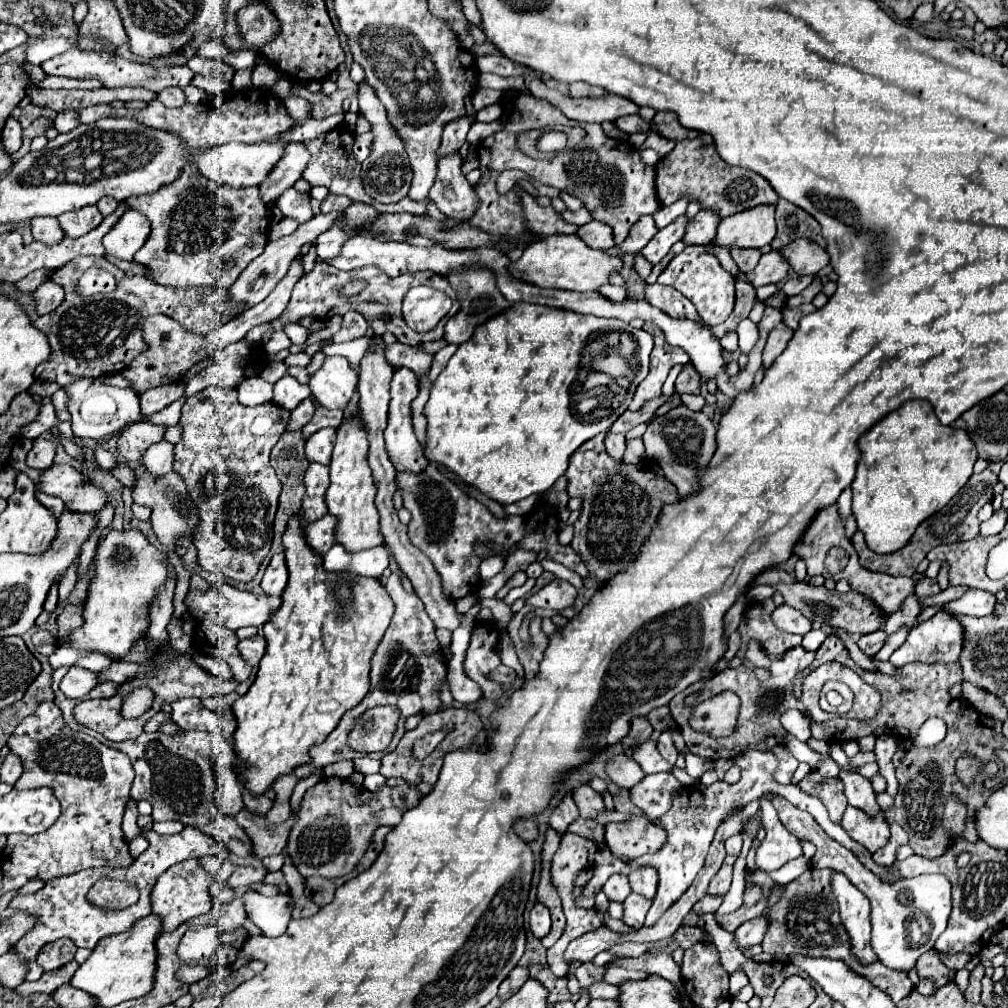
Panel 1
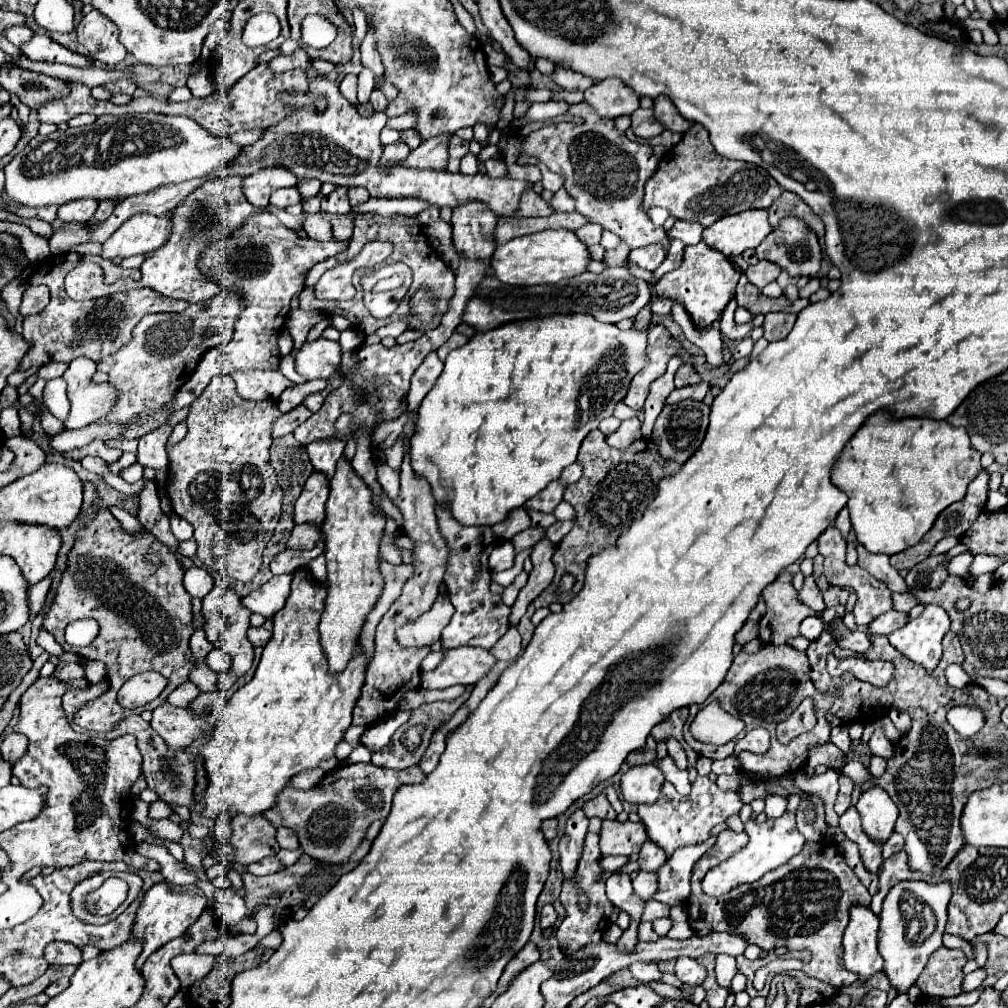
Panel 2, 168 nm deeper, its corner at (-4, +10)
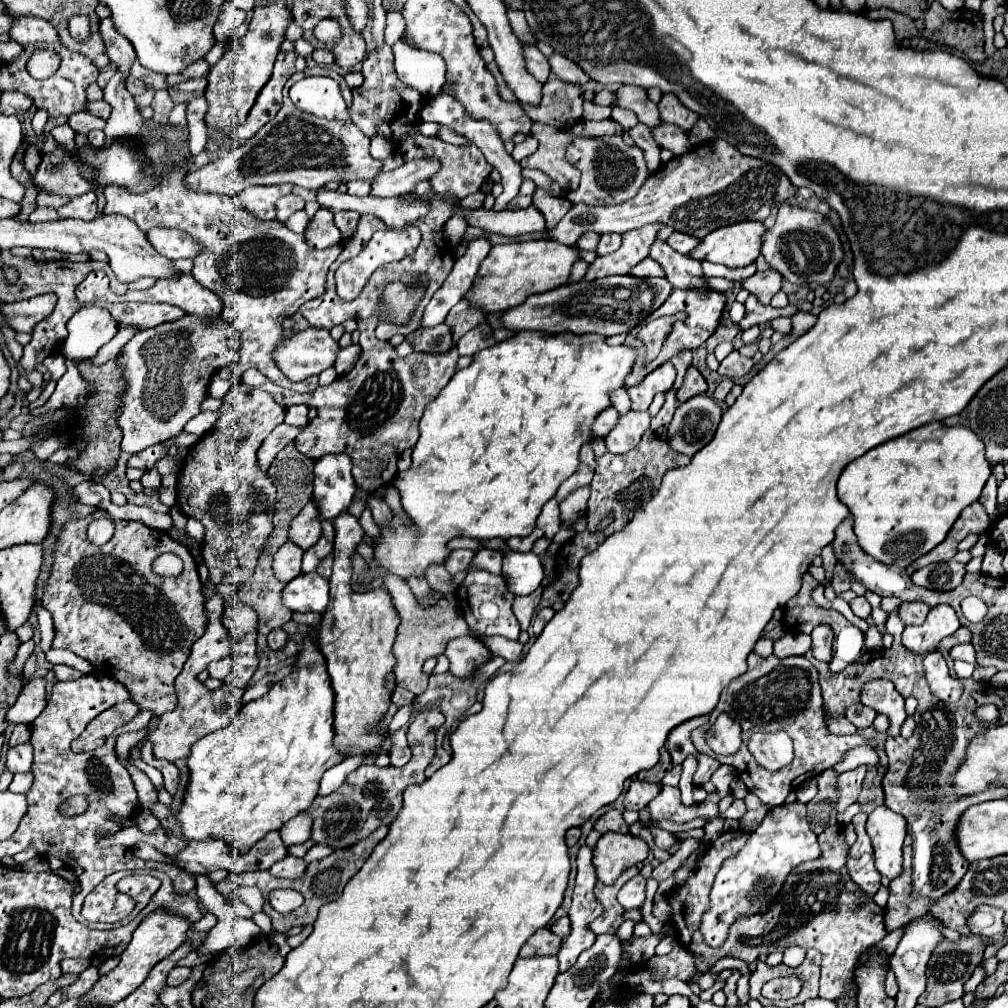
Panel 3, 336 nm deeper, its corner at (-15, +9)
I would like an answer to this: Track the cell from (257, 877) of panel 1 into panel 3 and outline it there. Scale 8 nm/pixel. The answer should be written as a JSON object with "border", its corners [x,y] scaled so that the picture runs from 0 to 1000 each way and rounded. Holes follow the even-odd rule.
{"border":[[[284,848],[282,852],[278,852],[276,856],[272,856],[268,860],[268,866],[272,870],[282,870],[282,872],[298,872],[304,866],[304,856],[296,850]]]}

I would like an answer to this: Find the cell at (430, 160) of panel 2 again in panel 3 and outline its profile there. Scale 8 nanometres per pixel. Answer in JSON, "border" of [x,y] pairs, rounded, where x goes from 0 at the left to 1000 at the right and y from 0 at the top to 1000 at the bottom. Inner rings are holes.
{"border":[[[415,158],[405,160],[399,166],[373,174],[373,180],[369,180],[367,193],[369,195],[395,195],[401,191],[409,191],[411,184],[415,180],[425,180],[429,172],[435,168],[435,160],[431,158]]]}

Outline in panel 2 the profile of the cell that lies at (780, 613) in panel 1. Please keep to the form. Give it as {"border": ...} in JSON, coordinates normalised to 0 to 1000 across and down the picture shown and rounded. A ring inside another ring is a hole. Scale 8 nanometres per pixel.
{"border":[[[803,611],[795,617],[795,631],[803,635],[811,635],[814,627],[816,627],[816,617],[813,611]]]}

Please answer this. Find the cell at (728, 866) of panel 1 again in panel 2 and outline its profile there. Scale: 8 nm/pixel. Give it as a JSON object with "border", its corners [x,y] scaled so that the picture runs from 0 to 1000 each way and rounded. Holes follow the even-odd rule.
{"border":[[[717,823],[713,827],[711,835],[709,835],[711,845],[707,849],[699,849],[693,855],[690,855],[686,869],[686,889],[682,893],[682,907],[684,907],[686,921],[693,929],[699,929],[703,923],[709,923],[709,925],[735,925],[745,937],[751,937],[751,938],[755,938],[759,942],[767,942],[771,938],[781,938],[783,942],[801,942],[805,946],[805,952],[797,960],[799,960],[799,964],[803,968],[824,974],[828,980],[834,980],[838,976],[848,974],[850,966],[842,964],[838,960],[838,956],[836,956],[834,931],[836,931],[836,923],[838,923],[838,919],[842,915],[844,897],[862,897],[864,887],[856,881],[856,877],[852,875],[848,865],[840,859],[836,847],[828,839],[828,835],[822,833],[822,831],[816,831],[813,835],[801,835],[791,849],[787,849],[783,855],[769,861],[767,865],[759,867],[751,875],[735,877],[735,879],[727,881],[727,885],[721,885],[719,889],[713,889],[713,891],[699,889],[699,885],[695,885],[695,873],[697,873],[702,863],[713,858],[717,853],[721,853],[723,849],[727,849],[741,835],[743,835],[743,831],[741,831],[739,825],[731,827],[731,825],[725,825],[725,823]]]}

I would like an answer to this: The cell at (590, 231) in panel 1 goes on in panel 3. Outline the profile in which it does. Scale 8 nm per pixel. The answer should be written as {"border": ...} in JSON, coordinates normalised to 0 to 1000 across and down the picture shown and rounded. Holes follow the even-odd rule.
{"border":[[[579,231],[579,233],[575,233],[575,237],[571,239],[571,243],[573,243],[575,247],[589,249],[591,243],[593,243],[593,239],[595,239],[595,233],[591,233],[591,231]]]}

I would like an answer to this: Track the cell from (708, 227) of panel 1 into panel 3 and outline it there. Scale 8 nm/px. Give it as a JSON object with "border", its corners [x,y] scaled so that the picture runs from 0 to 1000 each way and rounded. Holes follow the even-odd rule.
{"border":[[[671,229],[661,239],[663,239],[663,243],[667,243],[667,247],[671,247],[673,251],[679,251],[679,253],[685,251],[694,241],[694,237],[679,233],[679,231],[671,231]]]}

